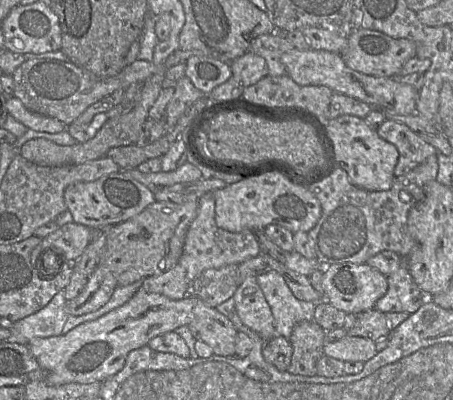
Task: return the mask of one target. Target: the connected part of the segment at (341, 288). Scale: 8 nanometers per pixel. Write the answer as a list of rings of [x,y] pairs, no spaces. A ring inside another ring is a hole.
[[[339,263],[325,266],[322,287],[324,298],[335,308],[349,313],[358,313],[375,308],[376,302],[388,289],[387,277],[367,263]]]

